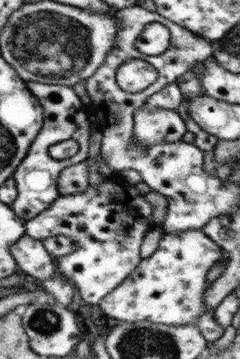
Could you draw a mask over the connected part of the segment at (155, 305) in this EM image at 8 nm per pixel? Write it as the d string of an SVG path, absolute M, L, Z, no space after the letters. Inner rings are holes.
M182 231L182 233L164 234L159 241L156 252L147 259L141 259L136 270L122 282L114 291L111 291L97 305L98 315L103 321L108 322L150 322L164 326L186 326L194 324L200 328L202 336L207 342L216 341L222 337L223 329L214 319L214 309L209 310L205 304L209 283L206 280L208 271L220 260L220 247L202 231Z

